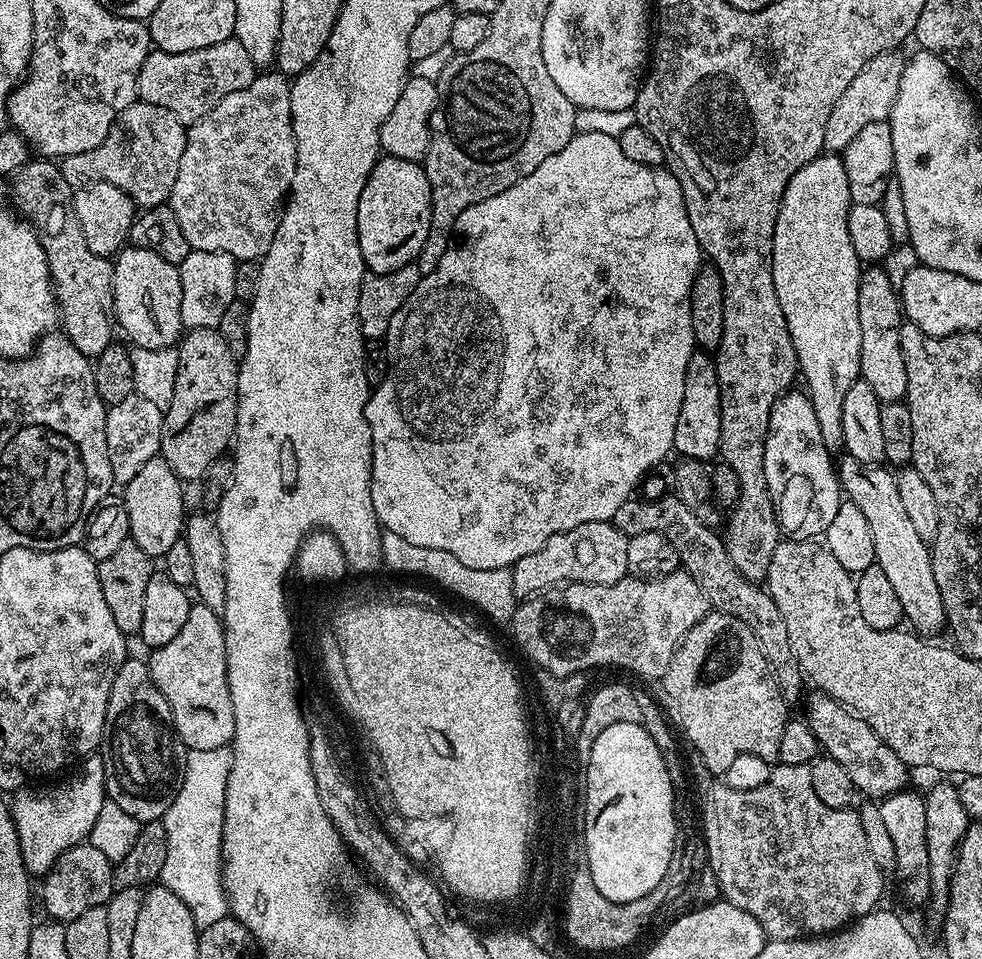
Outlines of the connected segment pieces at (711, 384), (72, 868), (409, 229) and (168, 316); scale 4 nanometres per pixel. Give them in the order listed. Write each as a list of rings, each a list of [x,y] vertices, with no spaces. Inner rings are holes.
[[[703,350],[693,351],[690,358],[690,366],[686,366],[686,391],[682,393],[682,410],[678,410],[678,426],[674,426],[674,442],[673,449],[679,453],[681,457],[689,460],[700,460],[703,462],[711,461],[711,456],[715,457],[720,450],[720,431],[722,430],[722,414],[720,413],[720,383],[718,382],[718,370],[716,369],[716,361],[709,353]]]
[[[91,842],[76,844],[70,850],[66,850],[60,855],[55,866],[51,868],[47,876],[43,877],[41,888],[38,888],[38,896],[44,899],[44,908],[49,912],[51,919],[56,922],[67,922],[78,918],[78,914],[86,914],[86,910],[91,908],[102,908],[108,903],[114,891],[114,864],[113,861],[98,850]]]
[[[381,155],[358,198],[358,246],[368,272],[389,272],[413,263],[430,234],[432,191],[423,163]]]
[[[135,246],[116,253],[112,265],[112,293],[119,331],[124,331],[137,348],[171,348],[185,331],[182,322],[182,278],[179,267],[166,258]]]

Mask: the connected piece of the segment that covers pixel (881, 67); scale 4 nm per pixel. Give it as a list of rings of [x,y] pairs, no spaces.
[[[893,50],[870,58],[870,62],[866,62],[866,66],[858,70],[858,78],[854,78],[854,82],[846,86],[842,98],[838,98],[834,110],[830,110],[830,122],[826,122],[824,146],[829,153],[843,153],[854,134],[862,130],[862,126],[888,119],[894,106],[894,98],[898,98],[898,82],[902,82],[902,70],[906,63],[905,57],[900,57],[900,54],[899,51]]]

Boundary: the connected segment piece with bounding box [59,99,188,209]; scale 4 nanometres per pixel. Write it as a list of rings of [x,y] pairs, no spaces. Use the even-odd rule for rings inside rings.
[[[142,99],[126,106],[122,114],[114,122],[110,134],[102,142],[102,146],[94,146],[94,150],[86,150],[86,154],[65,156],[59,161],[60,173],[73,189],[83,188],[93,180],[110,182],[110,186],[118,186],[141,209],[157,208],[160,204],[168,204],[168,195],[174,190],[174,178],[178,178],[178,162],[182,162],[182,150],[186,146],[188,133],[186,125],[170,110],[162,110],[162,106],[148,104]]]

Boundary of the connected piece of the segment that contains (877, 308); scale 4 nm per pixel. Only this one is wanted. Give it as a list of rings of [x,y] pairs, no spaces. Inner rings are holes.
[[[880,266],[861,271],[858,286],[858,326],[862,326],[862,362],[860,379],[870,382],[874,394],[882,402],[900,402],[907,397],[906,362],[902,354],[900,326],[902,309],[897,285]]]

